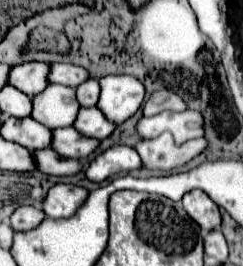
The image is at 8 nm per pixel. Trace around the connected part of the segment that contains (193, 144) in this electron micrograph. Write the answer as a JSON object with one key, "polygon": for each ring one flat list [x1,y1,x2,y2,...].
{"polygon":[[155,137,155,139,143,139,135,145,135,151,141,155,143,169,159,169,169,171,175,167,185,165,195,155,199,155,205,149,205,139,191,139,181,145,175,145,173,137]]}

